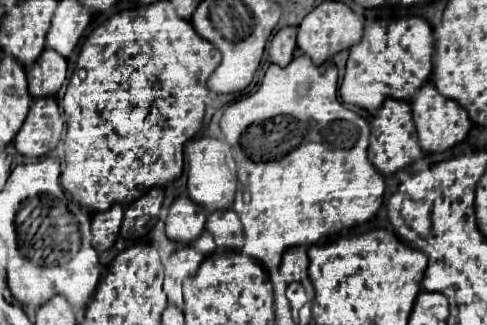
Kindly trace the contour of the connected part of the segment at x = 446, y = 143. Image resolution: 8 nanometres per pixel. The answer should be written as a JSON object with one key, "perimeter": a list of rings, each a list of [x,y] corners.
{"perimeter":[[[424,84],[418,94],[412,100],[412,112],[414,112],[414,124],[418,130],[420,146],[426,152],[444,152],[452,148],[454,144],[462,142],[470,130],[470,118],[468,112],[454,100],[444,98],[432,84]]]}

